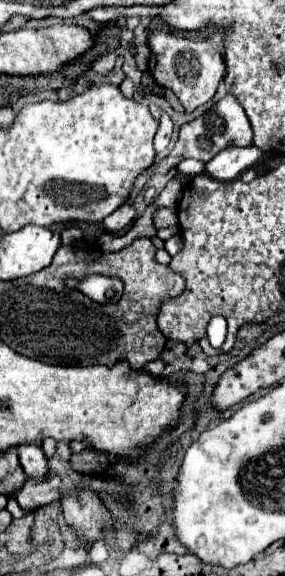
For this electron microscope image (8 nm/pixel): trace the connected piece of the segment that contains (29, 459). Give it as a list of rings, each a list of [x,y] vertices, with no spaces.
[[[24,444],[18,448],[18,456],[20,456],[20,464],[22,464],[26,476],[34,476],[36,480],[46,480],[48,460],[46,460],[42,448]]]

